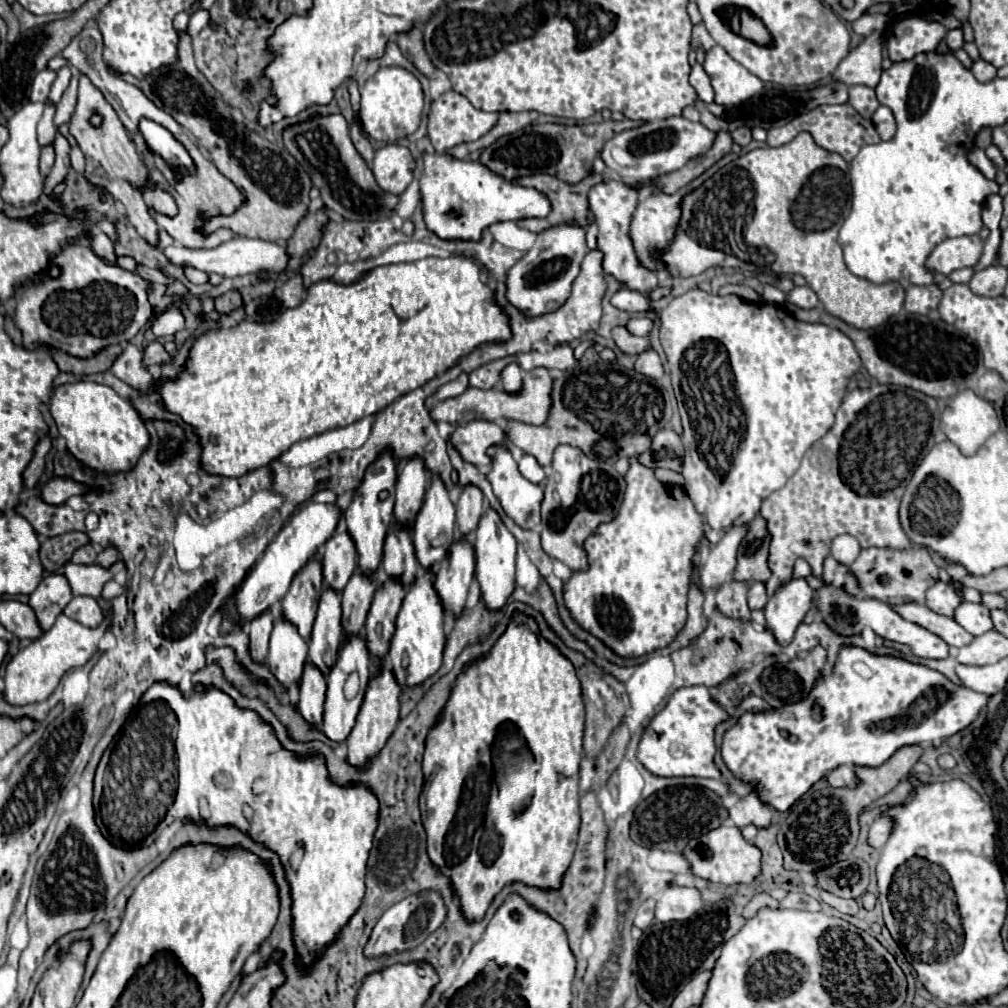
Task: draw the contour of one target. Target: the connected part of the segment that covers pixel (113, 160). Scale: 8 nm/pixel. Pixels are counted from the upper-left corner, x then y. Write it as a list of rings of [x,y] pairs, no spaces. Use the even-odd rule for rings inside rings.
[[[87,75],[79,77],[79,99],[77,99],[75,113],[71,117],[71,135],[77,139],[77,145],[84,153],[85,177],[89,181],[105,185],[107,173],[123,173],[123,185],[127,185],[127,209],[131,211],[129,221],[131,221],[131,225],[135,225],[139,235],[149,245],[157,245],[159,227],[157,227],[155,219],[151,217],[151,209],[155,209],[157,213],[163,213],[167,217],[175,217],[177,205],[175,205],[173,197],[165,189],[161,189],[161,185],[151,185],[147,167],[143,165],[143,161],[135,149],[135,143],[127,135],[127,129],[123,127],[123,123],[119,121],[113,107],[107,103],[107,99],[101,95],[101,91],[95,89],[95,85],[89,81]],[[93,115],[101,117],[99,125],[91,125]]]

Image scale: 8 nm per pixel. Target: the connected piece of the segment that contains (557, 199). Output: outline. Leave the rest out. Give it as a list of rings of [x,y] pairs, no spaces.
[[[545,173],[513,179],[513,183],[517,183],[517,185],[539,189],[551,201],[551,213],[547,217],[523,219],[523,221],[517,221],[517,225],[523,229],[529,229],[533,233],[539,233],[539,231],[549,229],[549,227],[563,223],[563,221],[575,221],[577,225],[587,225],[589,223],[587,193],[599,181],[601,181],[601,175],[597,175],[597,173],[585,177],[577,185],[567,185],[567,183],[559,181],[557,177],[545,175]]]

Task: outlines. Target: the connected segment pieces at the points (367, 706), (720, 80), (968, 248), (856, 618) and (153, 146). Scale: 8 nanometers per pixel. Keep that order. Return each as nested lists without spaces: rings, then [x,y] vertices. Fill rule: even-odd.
[[[383,669],[369,681],[369,689],[365,693],[365,701],[357,715],[357,723],[351,731],[351,735],[347,737],[349,765],[363,769],[363,765],[367,765],[367,761],[371,761],[371,757],[375,757],[375,753],[379,753],[379,749],[383,749],[383,745],[395,731],[395,725],[399,723],[399,697],[401,697],[401,687],[397,685],[391,671]]]
[[[719,45],[707,51],[703,69],[711,79],[715,103],[719,105],[739,105],[763,89],[763,81],[731,59]]]
[[[977,235],[955,237],[939,243],[927,257],[927,269],[933,273],[949,275],[951,271],[973,267],[983,251],[983,241]]]
[[[825,583],[819,587],[819,595],[813,601],[813,607],[819,609],[821,617],[829,623],[831,631],[837,631],[837,635],[857,635],[861,629],[871,627],[875,631],[875,635],[887,639],[887,641],[895,641],[895,643],[903,643],[909,645],[911,651],[917,657],[927,657],[927,659],[945,659],[949,655],[949,647],[947,643],[937,637],[935,633],[899,617],[899,613],[893,611],[891,605],[883,603],[883,601],[875,601],[875,599],[857,599],[853,595],[849,595],[843,587],[835,587],[831,583]]]
[[[141,119],[139,133],[143,135],[151,153],[159,155],[161,159],[167,161],[167,165],[171,165],[171,169],[175,169],[177,181],[183,179],[183,173],[179,169],[187,169],[189,173],[191,173],[191,169],[195,169],[185,145],[179,139],[175,139],[175,135],[171,131],[167,131],[163,125],[159,125],[155,121]]]

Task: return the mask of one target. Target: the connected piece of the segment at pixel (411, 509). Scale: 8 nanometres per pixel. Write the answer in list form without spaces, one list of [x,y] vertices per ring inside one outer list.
[[[409,459],[397,479],[397,495],[395,495],[395,521],[403,521],[403,525],[413,525],[417,517],[423,495],[425,495],[427,471],[419,459]]]

